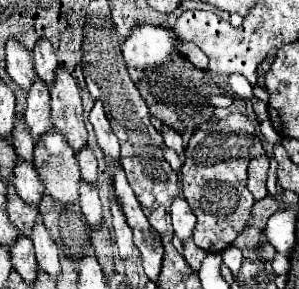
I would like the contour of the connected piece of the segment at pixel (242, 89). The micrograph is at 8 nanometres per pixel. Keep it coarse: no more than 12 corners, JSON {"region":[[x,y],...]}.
{"region":[[238,73],[228,77],[228,85],[246,101],[247,115],[257,116],[252,107],[252,85]]}

